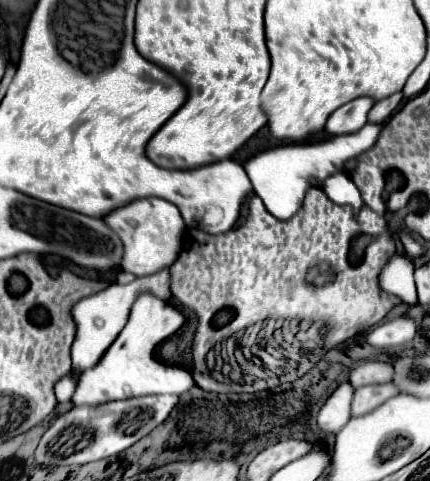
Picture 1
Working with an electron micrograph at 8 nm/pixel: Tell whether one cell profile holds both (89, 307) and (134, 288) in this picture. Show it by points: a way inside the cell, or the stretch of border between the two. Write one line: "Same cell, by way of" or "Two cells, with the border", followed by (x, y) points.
Same cell, by way of (115, 308)

